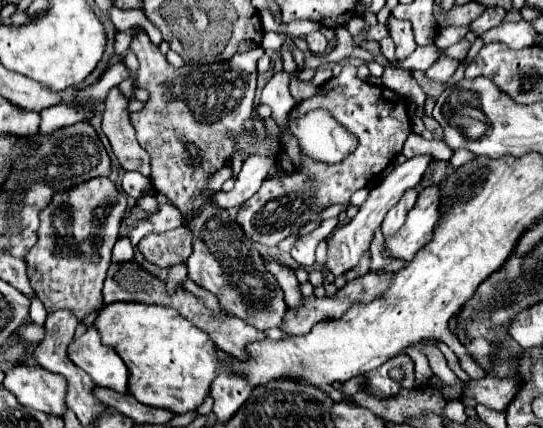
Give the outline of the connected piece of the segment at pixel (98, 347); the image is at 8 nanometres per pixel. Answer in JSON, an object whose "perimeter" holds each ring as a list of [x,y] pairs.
{"perimeter":[[[94,326],[68,344],[68,358],[82,368],[96,386],[116,392],[128,390],[128,368],[124,360],[112,348],[100,344],[100,334]]]}

